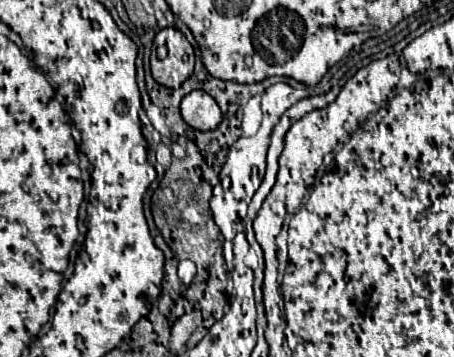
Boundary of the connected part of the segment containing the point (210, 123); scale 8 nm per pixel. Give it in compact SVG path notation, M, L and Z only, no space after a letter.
M193 90L181 100L181 116L195 130L215 130L223 120L217 102L203 90Z

